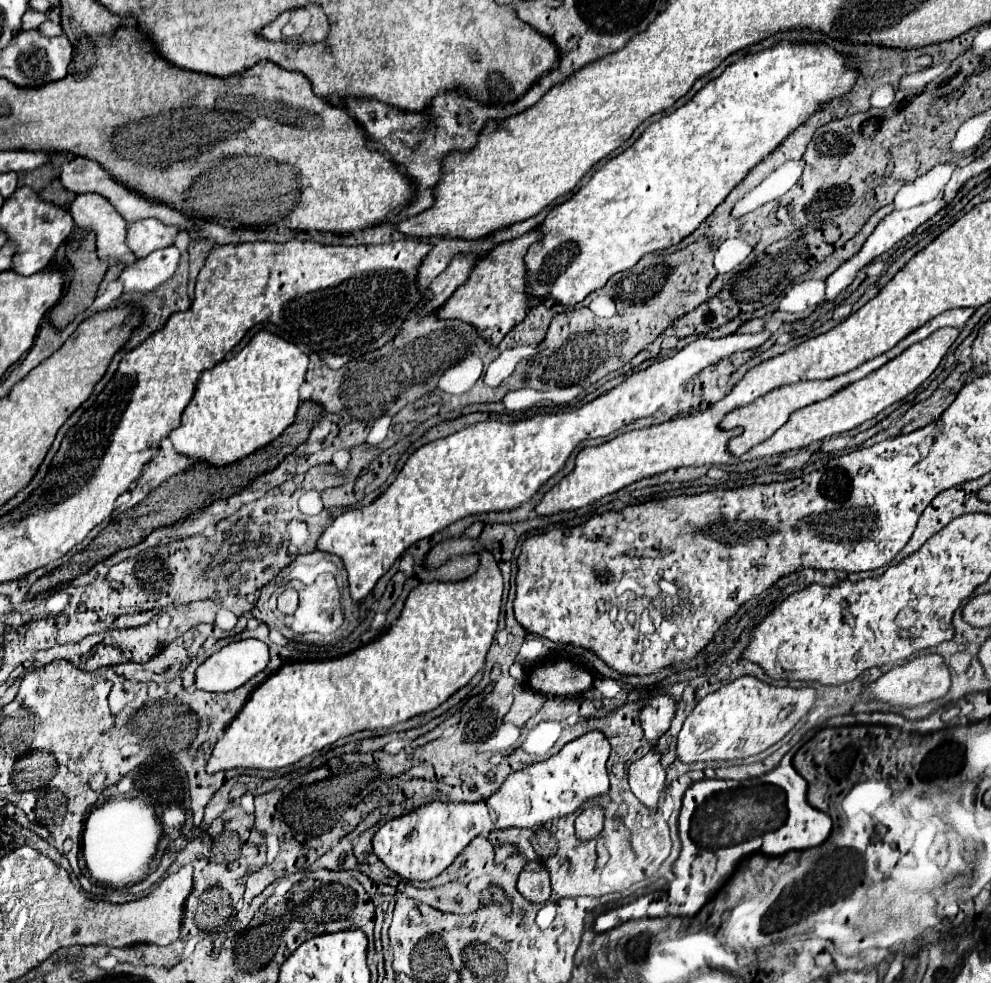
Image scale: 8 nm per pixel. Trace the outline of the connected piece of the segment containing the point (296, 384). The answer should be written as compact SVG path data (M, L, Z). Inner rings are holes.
M260 330L234 358L224 360L216 368L202 374L194 392L194 400L186 406L182 414L180 428L170 432L170 440L174 448L192 460L202 460L218 468L232 464L238 458L244 458L254 450L270 444L294 422L300 404L298 390L304 382L306 368L308 368L308 354L304 354L296 344L268 330Z

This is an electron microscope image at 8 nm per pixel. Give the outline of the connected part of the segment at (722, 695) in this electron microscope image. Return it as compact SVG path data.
M742 676L696 704L678 734L676 754L686 764L760 754L782 740L808 714L814 700L812 688L776 688L754 676Z

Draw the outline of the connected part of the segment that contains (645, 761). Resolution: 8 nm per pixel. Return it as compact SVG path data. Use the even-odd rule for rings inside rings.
M654 750L648 752L644 758L630 764L628 776L630 788L638 800L642 800L642 804L648 808L656 808L660 792L666 786L666 772L660 764L660 756Z

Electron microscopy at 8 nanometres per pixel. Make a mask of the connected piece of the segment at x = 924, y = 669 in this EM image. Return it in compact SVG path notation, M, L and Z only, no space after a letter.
M926 654L926 656L916 656L916 658L908 660L904 666L892 668L880 680L868 684L864 688L864 692L860 694L860 698L862 700L874 698L874 700L888 702L892 706L914 708L914 706L922 706L926 702L942 698L948 692L948 688L950 688L950 670L944 664L944 658L938 656L938 654Z

